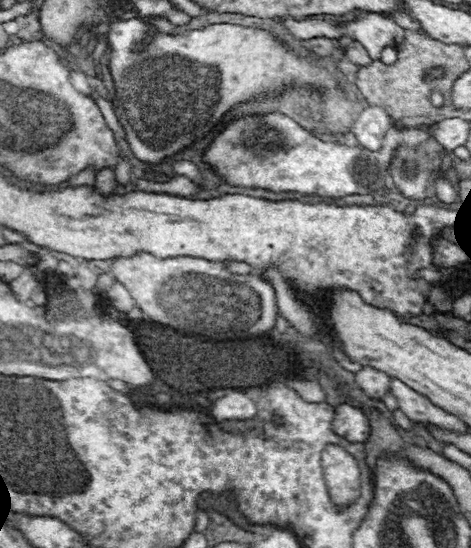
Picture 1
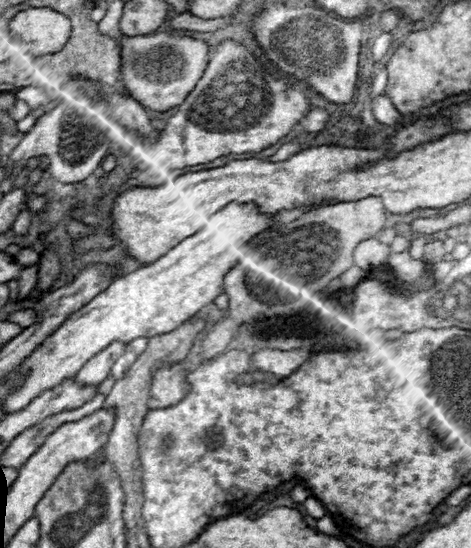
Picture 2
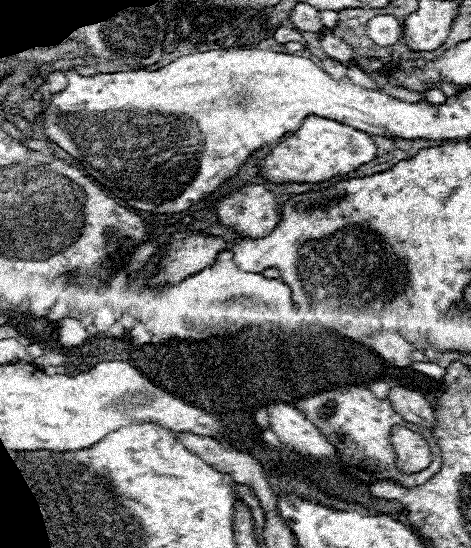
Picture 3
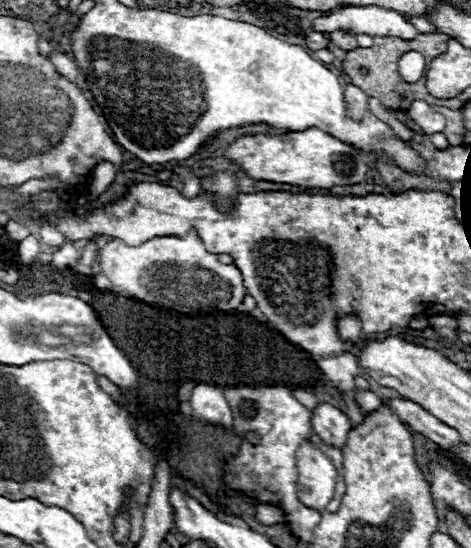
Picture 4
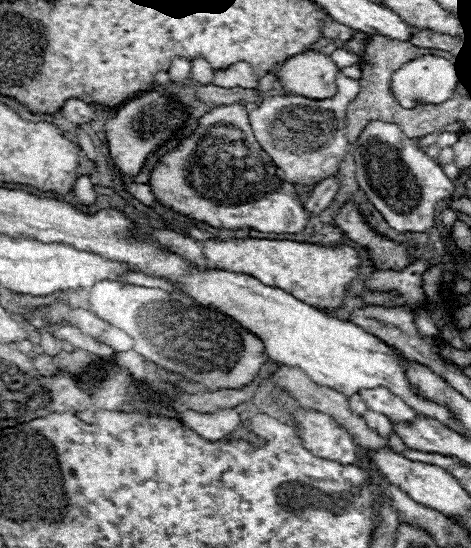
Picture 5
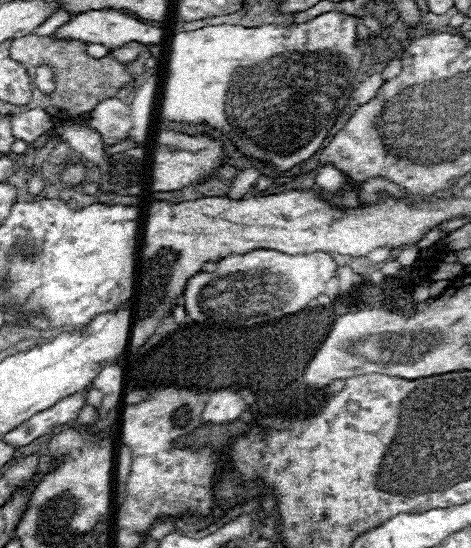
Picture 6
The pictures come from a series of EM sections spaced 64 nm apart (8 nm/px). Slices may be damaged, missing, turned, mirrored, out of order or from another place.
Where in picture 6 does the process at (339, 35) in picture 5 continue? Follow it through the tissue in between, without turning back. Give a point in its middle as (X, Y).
(54, 22)

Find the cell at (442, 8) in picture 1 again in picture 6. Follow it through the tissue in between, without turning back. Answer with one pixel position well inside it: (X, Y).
(15, 18)

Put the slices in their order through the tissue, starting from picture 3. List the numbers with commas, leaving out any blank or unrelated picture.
3, 4, 6, 1, 2, 5

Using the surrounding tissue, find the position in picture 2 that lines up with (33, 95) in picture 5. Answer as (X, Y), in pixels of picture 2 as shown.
(426, 5)

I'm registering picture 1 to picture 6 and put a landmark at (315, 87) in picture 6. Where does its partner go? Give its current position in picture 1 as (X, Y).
(142, 91)

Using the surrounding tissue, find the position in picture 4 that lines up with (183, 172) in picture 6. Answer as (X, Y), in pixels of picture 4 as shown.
(242, 163)

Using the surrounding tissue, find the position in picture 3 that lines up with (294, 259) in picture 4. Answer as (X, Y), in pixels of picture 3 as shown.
(335, 258)

